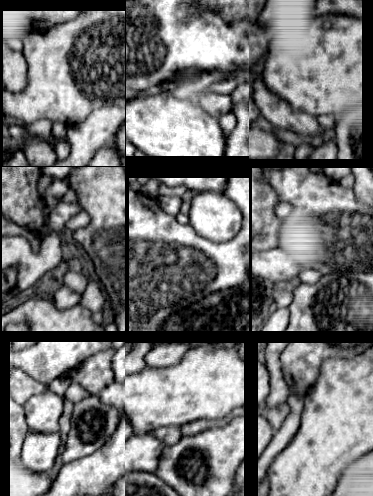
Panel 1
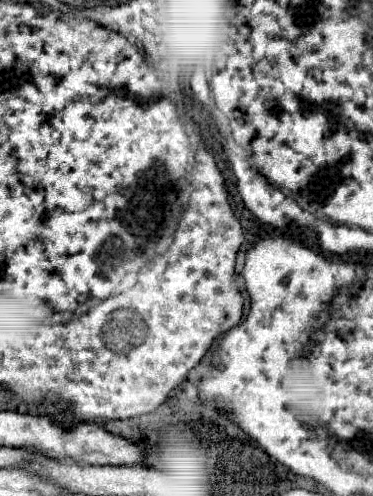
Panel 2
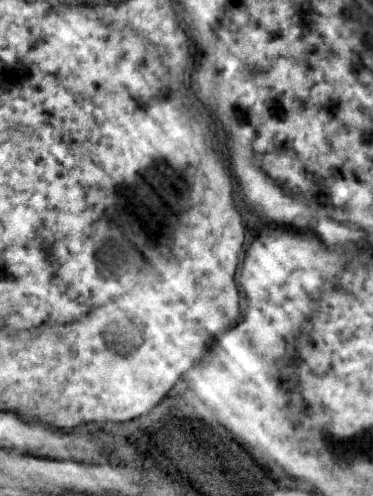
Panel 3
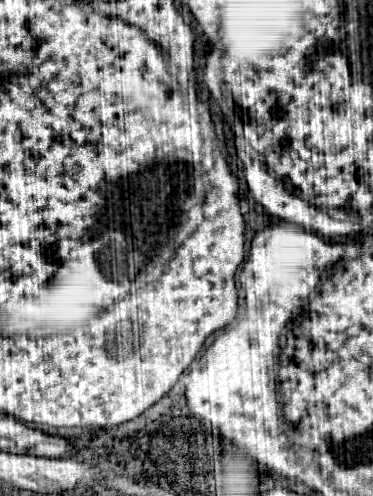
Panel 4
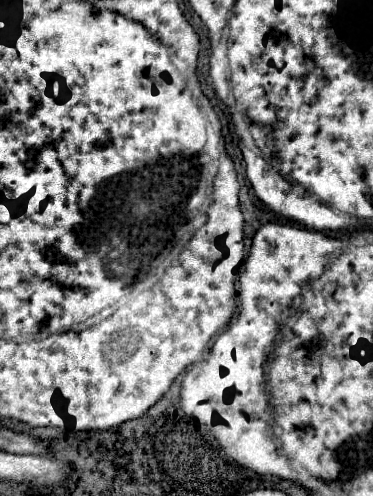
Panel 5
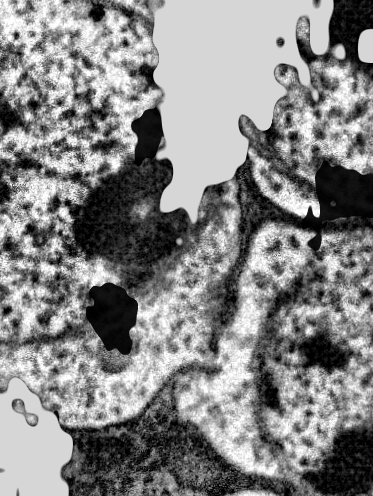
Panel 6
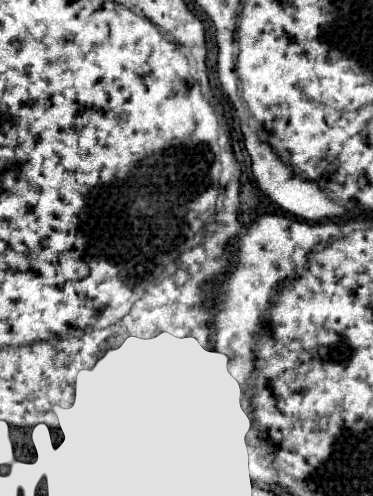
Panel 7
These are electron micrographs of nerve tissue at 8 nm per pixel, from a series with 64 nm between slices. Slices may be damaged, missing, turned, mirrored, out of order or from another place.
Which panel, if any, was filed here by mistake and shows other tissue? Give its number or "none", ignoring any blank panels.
1

